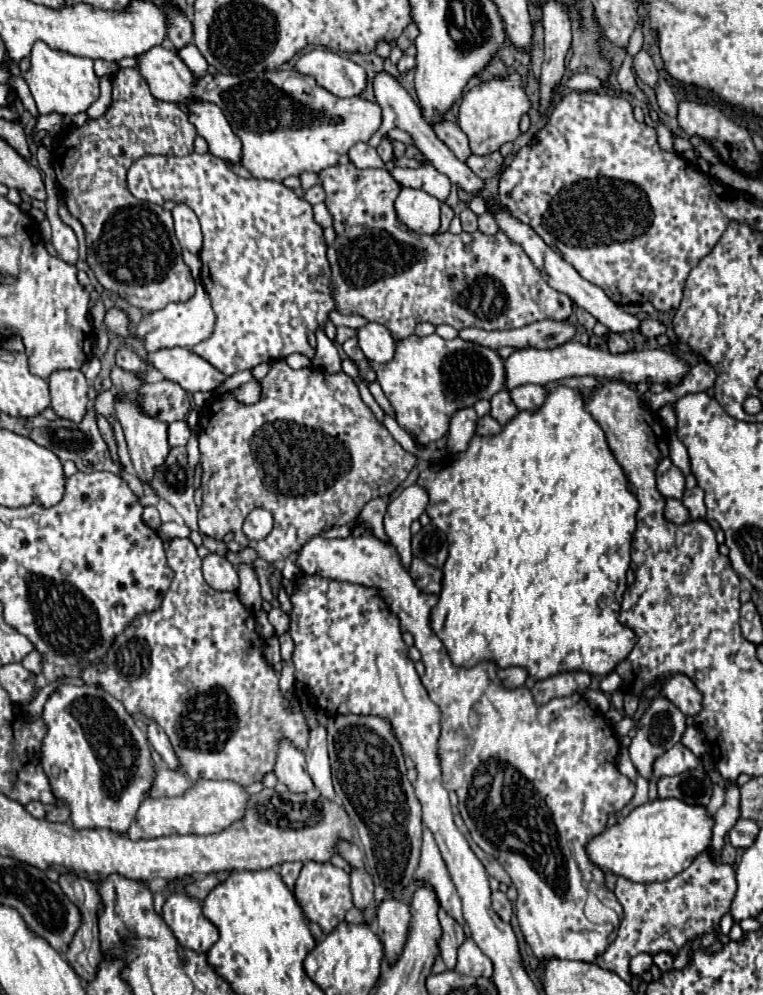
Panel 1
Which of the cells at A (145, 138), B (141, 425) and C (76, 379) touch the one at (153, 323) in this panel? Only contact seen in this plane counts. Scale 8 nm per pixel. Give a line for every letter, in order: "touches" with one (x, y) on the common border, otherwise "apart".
A: touches (173, 302)
B: apart
C: apart

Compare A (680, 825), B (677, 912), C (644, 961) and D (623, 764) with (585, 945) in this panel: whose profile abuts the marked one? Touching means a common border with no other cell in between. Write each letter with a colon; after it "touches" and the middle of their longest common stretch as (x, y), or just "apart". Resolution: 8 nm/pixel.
A: touches (586, 851)
B: touches (608, 947)
C: apart
D: touches (619, 770)

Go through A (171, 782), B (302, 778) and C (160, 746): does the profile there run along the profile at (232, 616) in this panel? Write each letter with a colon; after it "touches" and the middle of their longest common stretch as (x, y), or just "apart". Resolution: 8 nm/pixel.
A: touches (187, 776)
B: touches (277, 748)
C: touches (169, 741)

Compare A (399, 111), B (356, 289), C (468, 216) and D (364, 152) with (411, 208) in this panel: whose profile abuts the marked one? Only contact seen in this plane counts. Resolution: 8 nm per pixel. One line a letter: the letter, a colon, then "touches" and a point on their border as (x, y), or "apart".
A: apart
B: touches (404, 223)
C: apart
D: apart

